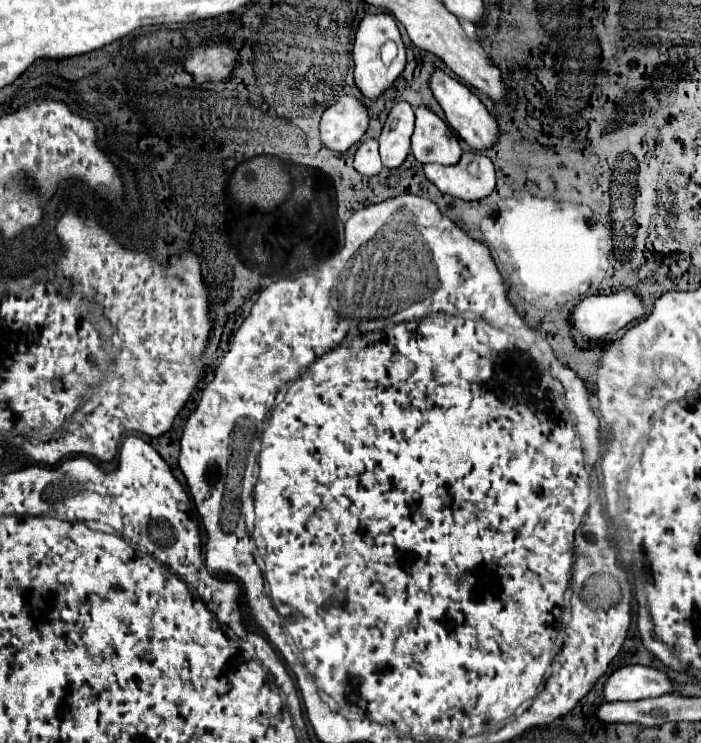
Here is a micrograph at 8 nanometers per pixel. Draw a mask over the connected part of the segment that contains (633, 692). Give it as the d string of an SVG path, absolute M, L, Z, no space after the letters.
M623 666L607 678L603 700L643 700L669 692L673 692L673 686L663 672L647 666Z

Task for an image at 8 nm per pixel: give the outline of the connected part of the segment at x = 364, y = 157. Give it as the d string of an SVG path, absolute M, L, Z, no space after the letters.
M365 140L355 152L355 168L365 176L375 176L381 172L383 164L379 158L379 144L377 140Z

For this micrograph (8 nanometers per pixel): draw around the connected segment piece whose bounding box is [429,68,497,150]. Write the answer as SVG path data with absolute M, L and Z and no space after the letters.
M435 68L431 78L429 78L429 86L433 90L435 100L441 104L447 122L453 126L453 130L473 148L473 150L483 150L489 148L491 144L495 144L495 136L497 136L497 122L495 118L487 112L487 108L481 104L481 100L467 88L463 86L459 80L455 80L453 76L449 76L447 72L443 72L441 68Z

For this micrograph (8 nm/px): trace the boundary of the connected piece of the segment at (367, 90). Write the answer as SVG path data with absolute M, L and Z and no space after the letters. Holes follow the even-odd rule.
M389 12L365 14L363 20L359 22L359 28L357 28L357 38L355 38L353 54L355 54L355 84L359 86L359 90L367 98L377 98L379 94L383 94L395 82L395 78L405 68L405 44L401 40L401 34L399 34L395 18ZM387 40L393 40L397 44L397 56L393 58L391 64L385 64L383 58L381 58L381 46Z

